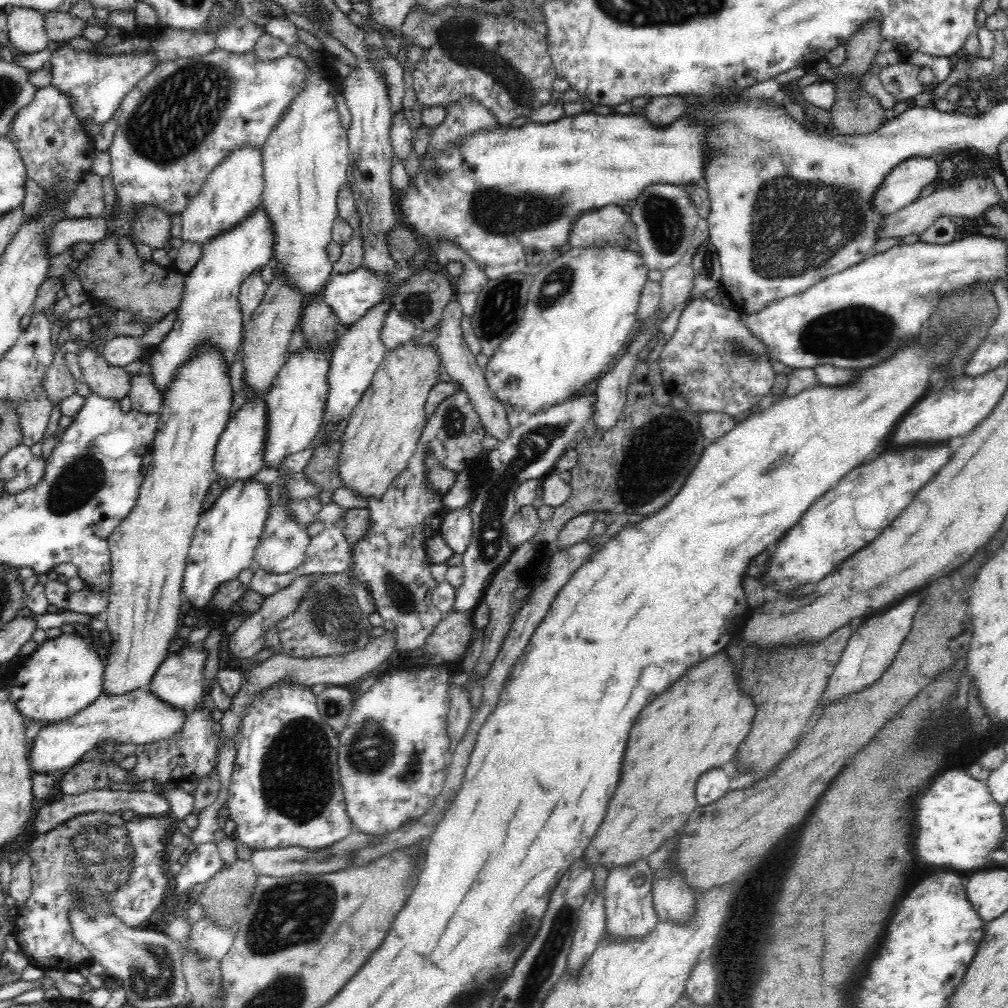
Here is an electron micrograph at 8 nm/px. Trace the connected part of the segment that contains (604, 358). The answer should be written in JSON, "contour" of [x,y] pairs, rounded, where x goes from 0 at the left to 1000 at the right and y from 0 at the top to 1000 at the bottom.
{"contour":[[[613,243],[593,247],[568,246],[550,257],[529,275],[521,309],[512,327],[491,345],[490,352],[479,365],[490,395],[500,404],[508,404],[514,409],[522,407],[528,413],[573,393],[583,380],[603,367],[603,362],[611,358],[616,345],[623,339],[643,270],[636,252],[631,253]]]}

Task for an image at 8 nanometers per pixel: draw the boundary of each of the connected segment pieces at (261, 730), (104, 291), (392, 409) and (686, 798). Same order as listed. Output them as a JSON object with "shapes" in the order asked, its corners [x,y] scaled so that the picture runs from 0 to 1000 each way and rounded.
{"shapes":[[[[276,680],[276,683],[268,685],[264,690],[256,692],[254,698],[245,704],[241,710],[237,725],[231,734],[233,744],[235,745],[231,767],[229,769],[229,779],[227,780],[227,791],[224,796],[224,804],[226,812],[234,817],[234,825],[230,827],[230,831],[240,838],[246,839],[248,843],[268,843],[279,842],[286,839],[300,839],[312,843],[312,841],[325,839],[346,829],[351,821],[348,812],[345,810],[342,799],[342,790],[340,789],[340,780],[336,771],[336,730],[331,726],[327,719],[321,716],[319,709],[316,707],[314,700],[314,690],[309,687],[309,684],[300,680]]],[[[105,235],[92,241],[87,254],[72,267],[89,298],[94,297],[98,304],[128,308],[143,321],[153,321],[175,309],[181,298],[184,272],[171,265],[165,267],[152,259],[143,259],[137,255],[135,245],[127,235]]],[[[411,338],[386,347],[369,381],[346,411],[338,433],[333,465],[339,483],[352,493],[377,497],[387,479],[403,464],[422,424],[421,397],[433,381],[438,358],[434,346],[411,342]]],[[[712,647],[700,657],[685,663],[675,677],[665,681],[659,688],[655,688],[647,698],[643,698],[635,706],[623,730],[611,786],[603,796],[601,810],[591,829],[587,831],[585,839],[579,845],[579,854],[585,862],[596,859],[604,865],[605,862],[614,859],[627,858],[635,852],[642,853],[647,845],[651,845],[671,827],[669,823],[675,823],[681,817],[683,813],[681,808],[687,808],[687,804],[691,800],[691,793],[688,794],[688,782],[694,769],[704,762],[712,762],[726,755],[746,720],[748,698],[742,690],[736,690],[736,687],[730,683],[732,677],[722,657],[722,651],[718,647]]]]}

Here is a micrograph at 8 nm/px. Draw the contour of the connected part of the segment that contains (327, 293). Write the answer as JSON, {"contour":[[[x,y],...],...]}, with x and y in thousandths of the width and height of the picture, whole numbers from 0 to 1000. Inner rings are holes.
{"contour":[[[357,263],[343,272],[330,272],[319,290],[319,297],[340,325],[357,317],[381,296],[381,279]]]}

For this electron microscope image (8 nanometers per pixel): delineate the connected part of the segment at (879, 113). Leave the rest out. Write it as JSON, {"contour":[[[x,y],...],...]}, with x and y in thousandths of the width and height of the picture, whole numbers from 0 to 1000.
{"contour":[[[835,81],[828,87],[824,124],[834,135],[859,135],[876,123],[878,109],[868,96],[853,93],[849,83]]]}

